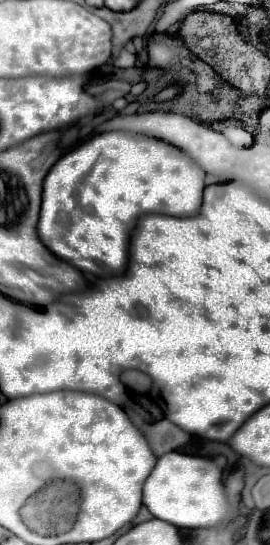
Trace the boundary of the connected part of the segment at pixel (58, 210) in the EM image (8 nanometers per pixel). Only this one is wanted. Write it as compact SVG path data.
M111 131L111 133L101 133L97 137L93 137L91 141L83 143L81 147L77 147L75 151L67 153L65 157L61 157L49 171L49 175L45 177L45 185L43 185L43 205L41 205L41 219L39 219L39 239L45 243L45 247L49 251L53 251L57 257L73 263L77 269L81 271L89 271L97 277L113 277L117 275L125 263L127 263L127 247L123 245L125 239L123 235L119 235L119 225L115 225L117 221L121 223L131 223L131 219L137 219L141 215L147 213L161 213L161 215L173 215L173 217L189 217L195 215L201 209L201 197L203 197L203 189L205 189L205 171L201 171L201 167L197 167L197 163L193 163L181 149L159 141L159 139L149 139L145 135L133 135L127 131Z

